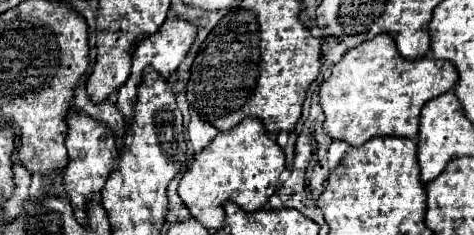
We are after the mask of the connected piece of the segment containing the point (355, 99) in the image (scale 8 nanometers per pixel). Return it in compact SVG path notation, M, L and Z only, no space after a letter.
M378 34L376 38L358 44L356 48L348 50L340 62L332 66L332 76L320 86L320 106L326 114L326 134L330 134L336 140L344 140L350 146L362 146L370 138L376 136L404 136L404 138L416 138L418 134L418 118L422 106L448 92L458 80L458 72L454 64L448 60L436 60L436 58L418 58L418 60L406 60L400 56L396 42L390 34Z

